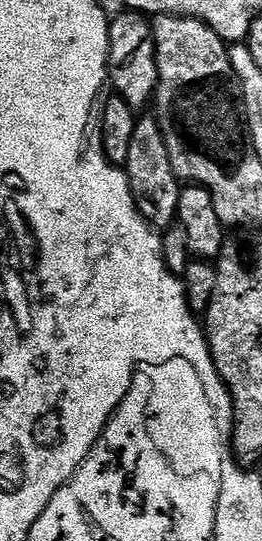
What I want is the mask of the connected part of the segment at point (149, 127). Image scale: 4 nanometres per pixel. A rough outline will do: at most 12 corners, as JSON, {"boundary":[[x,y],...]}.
{"boundary":[[158,117],[136,120],[125,168],[143,218],[177,221],[181,182]]}

